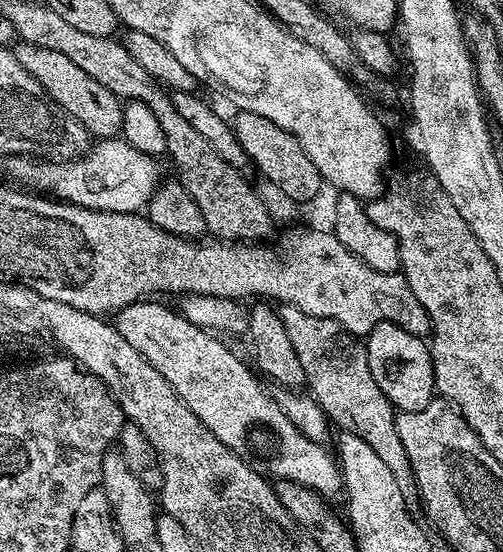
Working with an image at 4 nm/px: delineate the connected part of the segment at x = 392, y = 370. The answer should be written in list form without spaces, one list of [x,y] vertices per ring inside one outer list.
[[[386,321],[377,323],[377,327],[373,327],[373,331],[366,334],[365,344],[369,371],[377,387],[381,387],[383,394],[399,413],[421,411],[431,405],[436,396],[431,346],[420,334],[410,333],[400,325]]]

